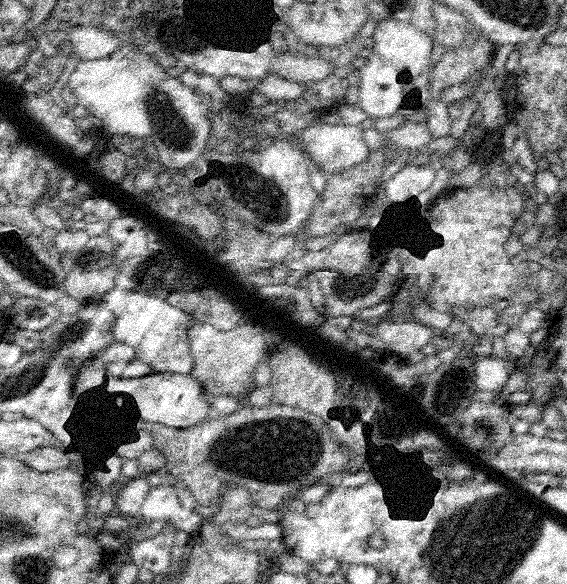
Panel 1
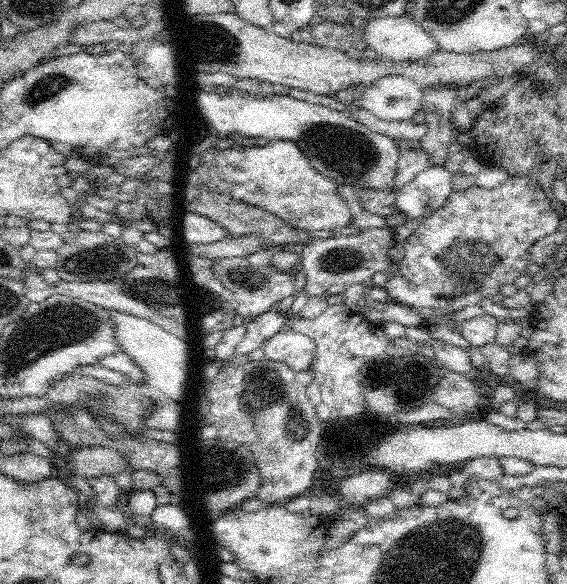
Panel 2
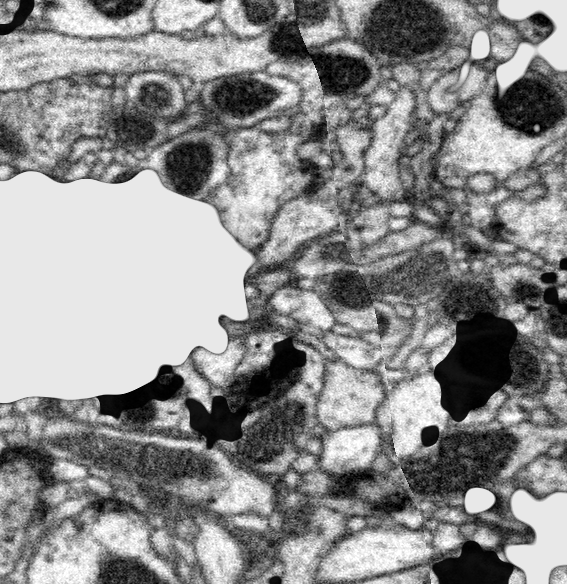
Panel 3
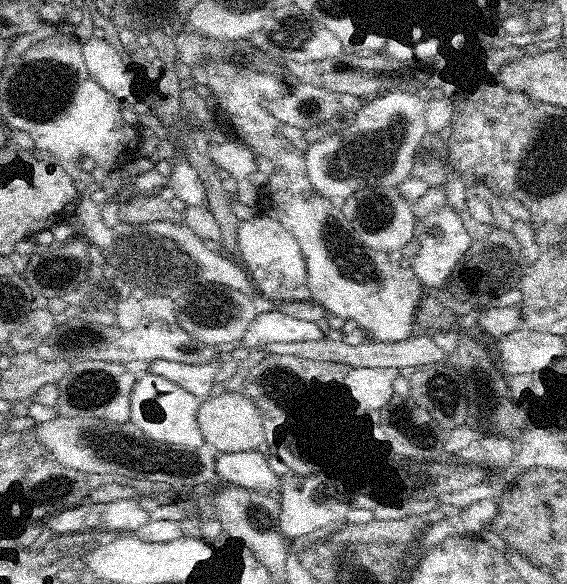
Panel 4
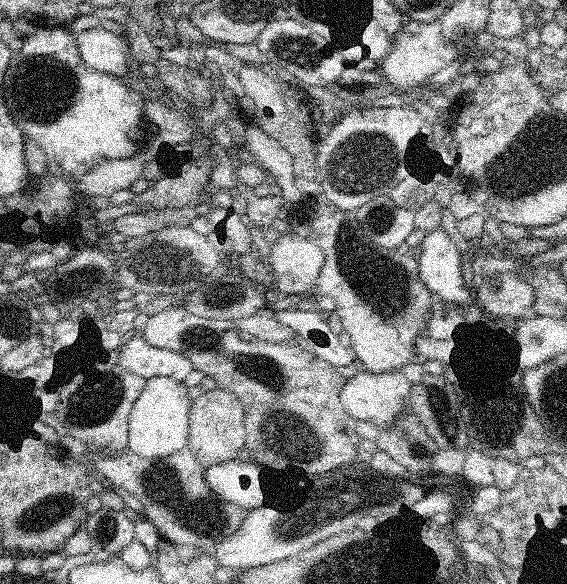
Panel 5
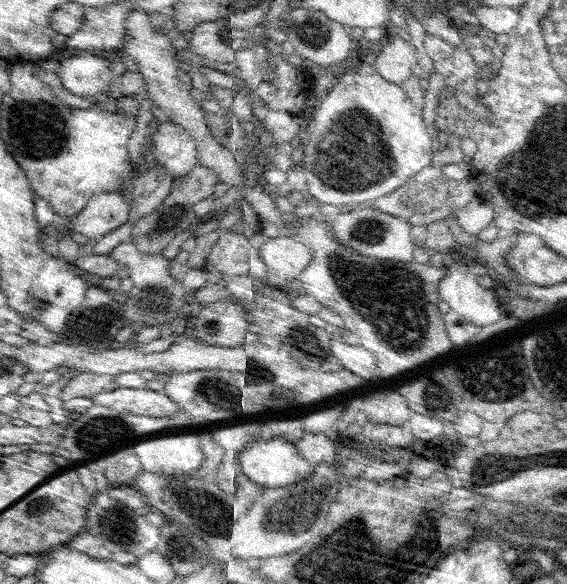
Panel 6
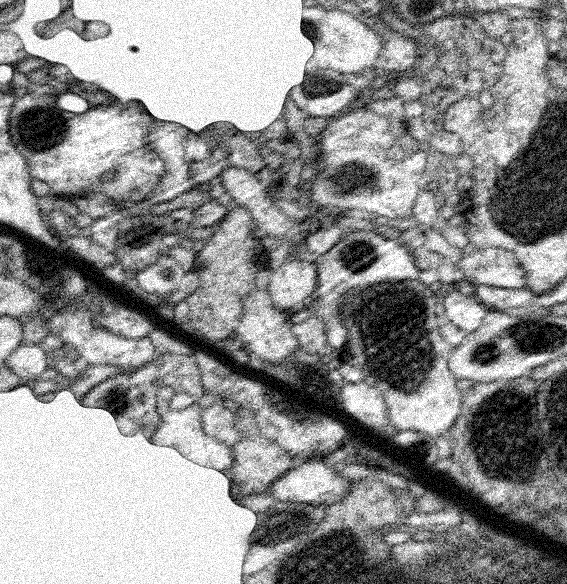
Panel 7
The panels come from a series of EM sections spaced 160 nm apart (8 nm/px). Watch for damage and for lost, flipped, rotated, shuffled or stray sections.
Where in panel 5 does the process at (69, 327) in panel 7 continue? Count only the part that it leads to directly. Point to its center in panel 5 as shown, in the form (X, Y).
(133, 355)

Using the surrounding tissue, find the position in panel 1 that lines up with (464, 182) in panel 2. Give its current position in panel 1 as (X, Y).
(446, 187)

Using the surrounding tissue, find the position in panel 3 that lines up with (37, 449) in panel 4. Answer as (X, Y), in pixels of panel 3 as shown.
(526, 469)

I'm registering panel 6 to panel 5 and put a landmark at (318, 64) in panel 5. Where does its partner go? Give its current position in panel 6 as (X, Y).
(322, 32)

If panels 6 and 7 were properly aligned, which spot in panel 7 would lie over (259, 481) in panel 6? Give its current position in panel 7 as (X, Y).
(269, 490)

